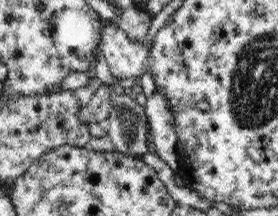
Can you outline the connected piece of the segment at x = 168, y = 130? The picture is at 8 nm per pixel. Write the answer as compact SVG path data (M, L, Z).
M155 91L146 101L145 112L147 113L147 119L149 119L151 140L155 143L155 153L159 155L171 169L176 172L180 171L181 156L179 155L178 139L173 126L173 112L172 109L170 109L168 99L162 93Z

